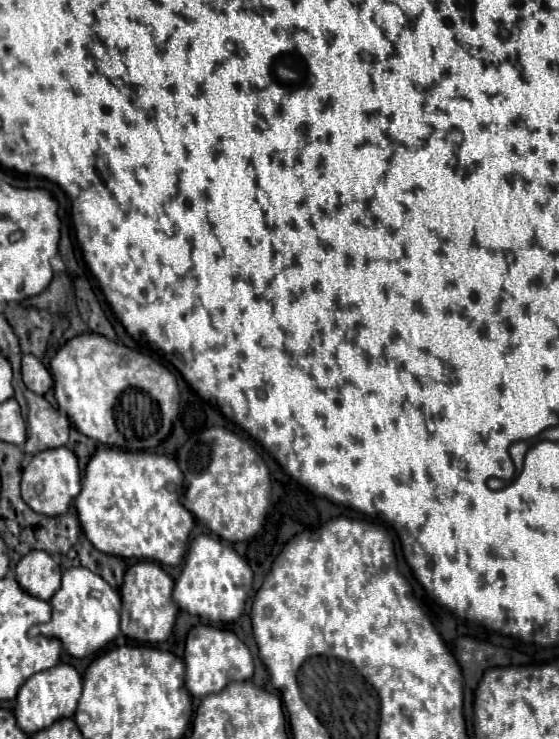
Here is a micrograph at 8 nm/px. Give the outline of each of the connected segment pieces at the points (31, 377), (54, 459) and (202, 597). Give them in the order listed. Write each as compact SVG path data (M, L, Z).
M23 355L21 377L23 377L25 387L37 395L45 395L53 387L53 377L43 367L43 363L33 355Z
M57 447L57 449L35 453L27 463L27 467L23 469L21 495L23 495L23 501L35 513L41 513L47 517L63 515L73 503L73 499L77 497L79 489L81 489L81 473L79 473L77 457L69 447Z
M199 535L193 539L183 571L175 581L173 601L179 605L179 609L197 615L207 623L235 623L245 609L251 589L253 571L247 561L237 555L233 545L211 535Z

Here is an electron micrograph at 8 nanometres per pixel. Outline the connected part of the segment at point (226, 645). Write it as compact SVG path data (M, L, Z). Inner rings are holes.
M197 625L189 631L185 643L185 687L193 697L205 697L219 693L229 681L251 681L253 659L249 647L233 633L225 629L213 629Z

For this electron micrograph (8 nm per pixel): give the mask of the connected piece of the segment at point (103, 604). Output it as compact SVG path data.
M71 567L63 573L61 587L51 597L49 605L53 607L51 621L41 626L33 626L29 630L29 636L45 635L49 639L57 639L61 641L63 651L71 657L85 659L101 651L119 635L121 597L113 587L109 587L109 583L101 575L91 573L85 567Z

